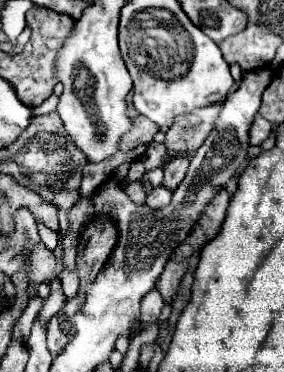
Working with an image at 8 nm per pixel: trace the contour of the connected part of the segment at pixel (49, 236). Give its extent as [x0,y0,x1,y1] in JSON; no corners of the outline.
[38,222,58,250]

